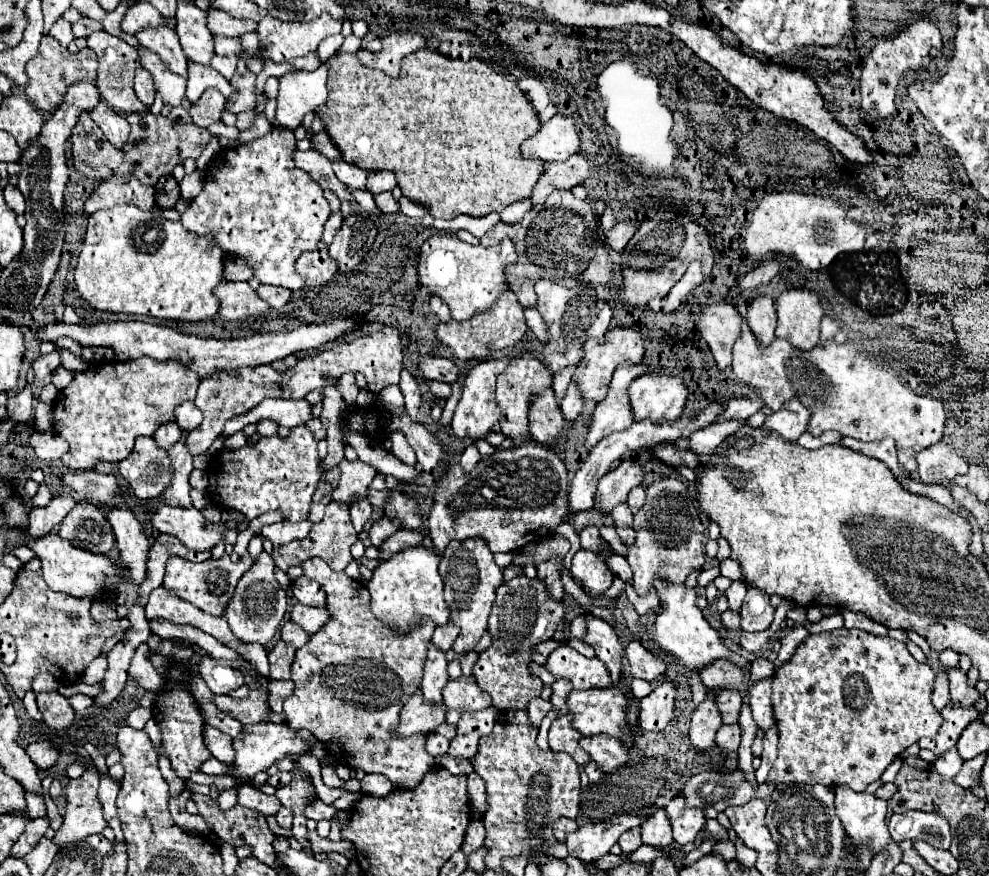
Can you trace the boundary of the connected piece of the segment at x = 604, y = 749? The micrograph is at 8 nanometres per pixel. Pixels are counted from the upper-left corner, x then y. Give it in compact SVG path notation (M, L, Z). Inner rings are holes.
M610 735L582 737L580 747L598 763L604 773L610 773L616 767L622 767L630 761L630 749L624 741Z

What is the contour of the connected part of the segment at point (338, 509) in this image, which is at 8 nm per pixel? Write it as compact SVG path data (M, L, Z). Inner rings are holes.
M328 503L326 507L326 515L320 523L314 523L308 537L300 539L300 541L290 541L286 545L280 545L280 547L274 547L272 551L272 559L274 559L274 567L280 569L280 571L288 571L288 567L292 565L300 565L302 561L310 559L310 557L320 557L324 559L332 569L346 569L346 565L352 561L352 555L350 555L350 547L352 543L356 543L358 539L358 533L354 531L352 527L352 521L350 521L350 513L348 513L348 505L346 503Z

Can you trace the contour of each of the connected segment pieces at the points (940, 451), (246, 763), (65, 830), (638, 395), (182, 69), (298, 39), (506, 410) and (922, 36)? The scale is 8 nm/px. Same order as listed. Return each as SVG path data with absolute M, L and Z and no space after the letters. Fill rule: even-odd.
M940 441L918 453L918 475L924 483L942 483L968 471L970 463L948 443Z
M258 723L258 725L246 725L244 727L244 735L242 739L234 739L234 751L236 751L236 773L234 777L244 777L242 783L248 783L248 779L252 779L258 771L266 771L274 761L278 759L292 759L294 763L298 763L302 753L310 751L310 745L306 739L302 739L294 729L290 729L288 725L276 725L276 723Z
M86 769L82 777L70 779L66 783L66 815L64 825L56 831L54 843L66 845L78 839L86 839L92 833L102 833L106 821L98 801L98 779L98 771Z
M654 371L630 385L630 399L636 421L674 421L684 411L688 389L680 377Z
M160 25L160 27L142 27L142 29L136 31L134 35L138 37L138 41L140 41L144 47L156 51L156 53L162 57L162 61L164 61L176 75L188 77L188 73L186 73L186 63L188 63L188 61L186 61L186 57L184 57L184 53L182 53L182 47L180 47L180 43L178 43L178 35L176 35L172 29L168 29L168 27L164 27L164 25Z
M324 11L324 15L316 17L314 21L308 21L308 23L292 23L292 21L280 21L272 15L266 15L260 23L258 23L258 37L260 37L260 43L262 43L262 51L268 55L268 57L274 57L276 63L282 63L282 61L290 61L290 59L296 59L296 57L304 57L312 51L316 51L318 43L334 33L340 33L342 29L342 19L332 19L332 15L328 15Z
M524 333L522 339L522 347L516 353L516 357L512 359L512 363L508 363L508 367L496 377L496 403L500 407L500 431L512 439L516 445L530 441L528 435L528 407L530 407L530 399L544 391L546 387L552 385L552 377L548 371L544 371L544 365L540 363L540 359L536 357L536 351L532 345L528 345L528 333Z
M922 19L918 23L906 23L906 29L898 37L882 39L880 43L876 43L872 47L870 55L866 57L862 75L860 75L862 109L874 119L882 119L882 117L896 113L894 95L896 95L896 87L898 87L898 77L904 73L904 69L905 71L918 70L922 67L922 63L928 59L932 47L938 48L938 51L941 52L942 37L938 27L928 19Z

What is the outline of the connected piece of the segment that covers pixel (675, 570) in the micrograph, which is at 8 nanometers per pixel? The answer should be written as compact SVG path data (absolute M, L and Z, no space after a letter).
M658 479L646 489L646 505L634 515L636 541L630 547L628 563L634 571L634 589L644 595L656 573L664 573L674 583L684 583L686 577L704 565L704 525L696 499L682 481Z

